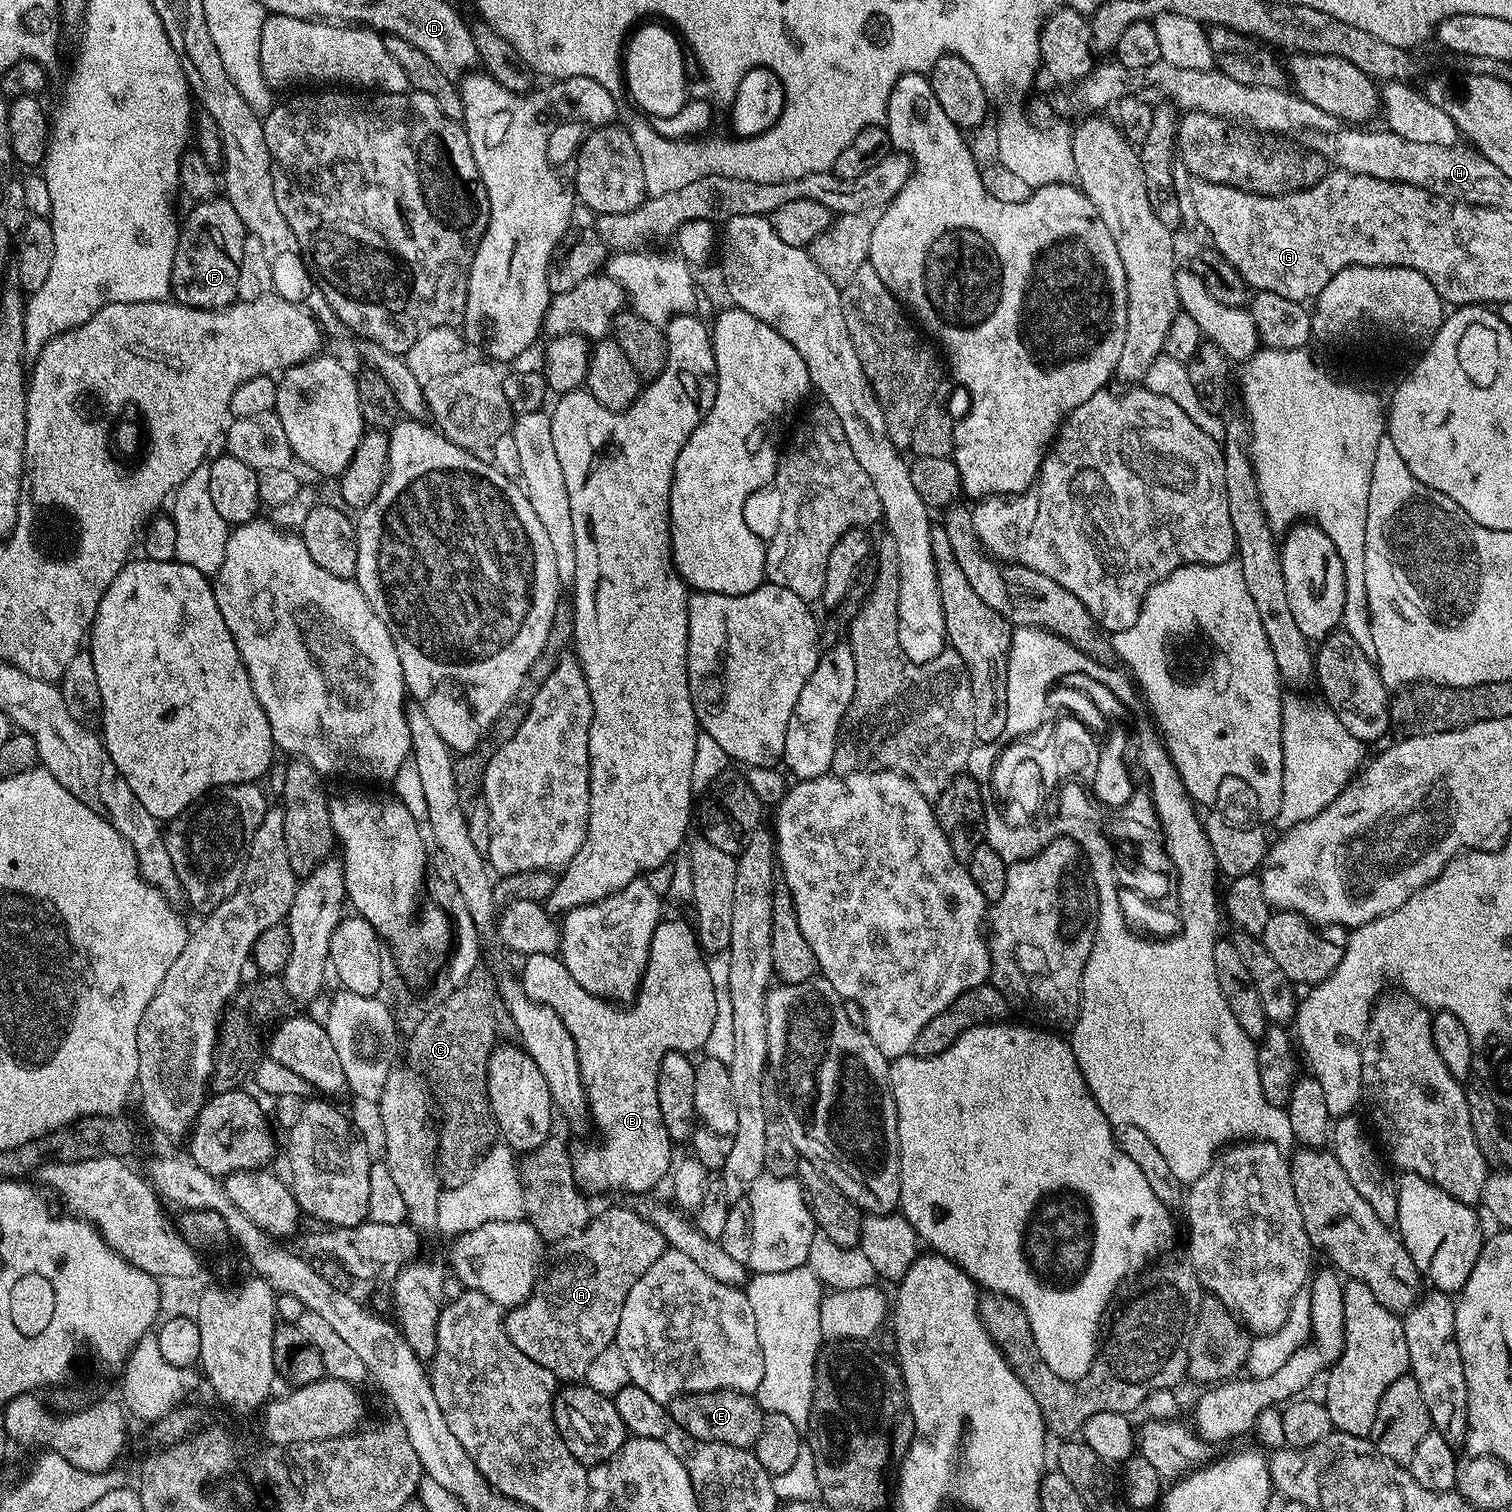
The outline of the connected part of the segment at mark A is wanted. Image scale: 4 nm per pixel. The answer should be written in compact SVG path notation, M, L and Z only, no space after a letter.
M620 1208L604 1212L601 1216L593 1215L581 1232L574 1234L570 1238L557 1240L551 1245L552 1253L550 1251L547 1253L546 1263L539 1269L539 1276L536 1277L536 1284L533 1286L528 1300L524 1304L511 1309L504 1316L504 1329L514 1347L522 1350L522 1354L526 1354L526 1358L530 1358L535 1364L542 1366L551 1376L556 1377L557 1381L583 1381L586 1370L590 1370L590 1362L594 1362L594 1358L598 1358L598 1354L602 1354L602 1350L613 1347L616 1331L618 1330L618 1318L622 1318L622 1306L626 1302L626 1294L630 1294L630 1290L634 1287L634 1282L638 1282L638 1278L642 1278L642 1274L646 1274L646 1270L650 1270L650 1266L654 1266L654 1262L658 1262L658 1258L666 1251L664 1239L661 1238L659 1232L645 1223L645 1221L644 1224L640 1220L635 1220L630 1213L623 1212Z

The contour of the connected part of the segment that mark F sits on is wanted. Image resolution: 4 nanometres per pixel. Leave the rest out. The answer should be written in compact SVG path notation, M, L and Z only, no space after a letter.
M227 198L202 200L191 205L188 217L183 217L180 237L176 239L174 262L170 266L172 287L170 296L177 304L185 304L191 308L211 308L219 310L238 300L238 266L242 262L242 246L244 245L244 223L238 218L234 206L230 206Z

